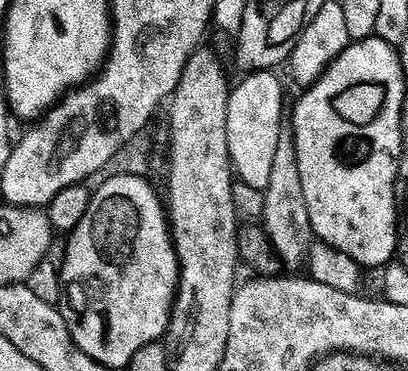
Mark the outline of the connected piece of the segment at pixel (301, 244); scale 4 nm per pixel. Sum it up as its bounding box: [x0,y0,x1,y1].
[264,121,315,266]

